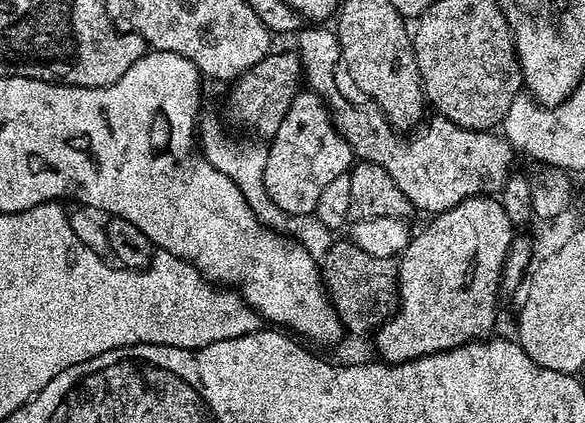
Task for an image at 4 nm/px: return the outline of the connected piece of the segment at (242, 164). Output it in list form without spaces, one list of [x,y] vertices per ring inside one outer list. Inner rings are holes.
[[[202,116],[200,118],[199,137],[203,142],[203,156],[216,169],[223,171],[223,175],[227,175],[227,179],[231,179],[239,187],[239,191],[243,191],[243,195],[247,199],[251,211],[255,211],[258,221],[274,231],[284,230],[287,215],[282,209],[275,207],[275,203],[271,199],[271,195],[267,195],[267,187],[263,183],[263,175],[267,167],[267,155],[269,154],[268,148],[253,139],[249,140],[250,142],[245,142],[228,137],[221,130],[220,123],[213,117]]]

